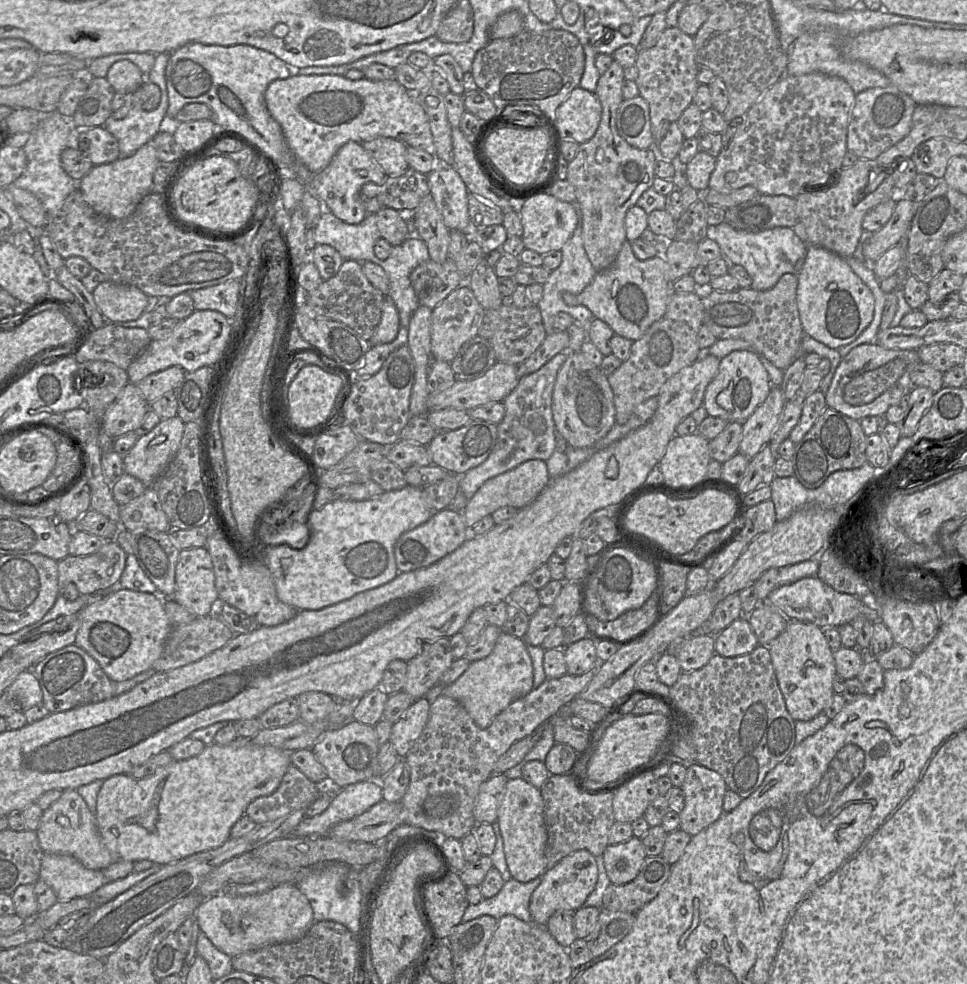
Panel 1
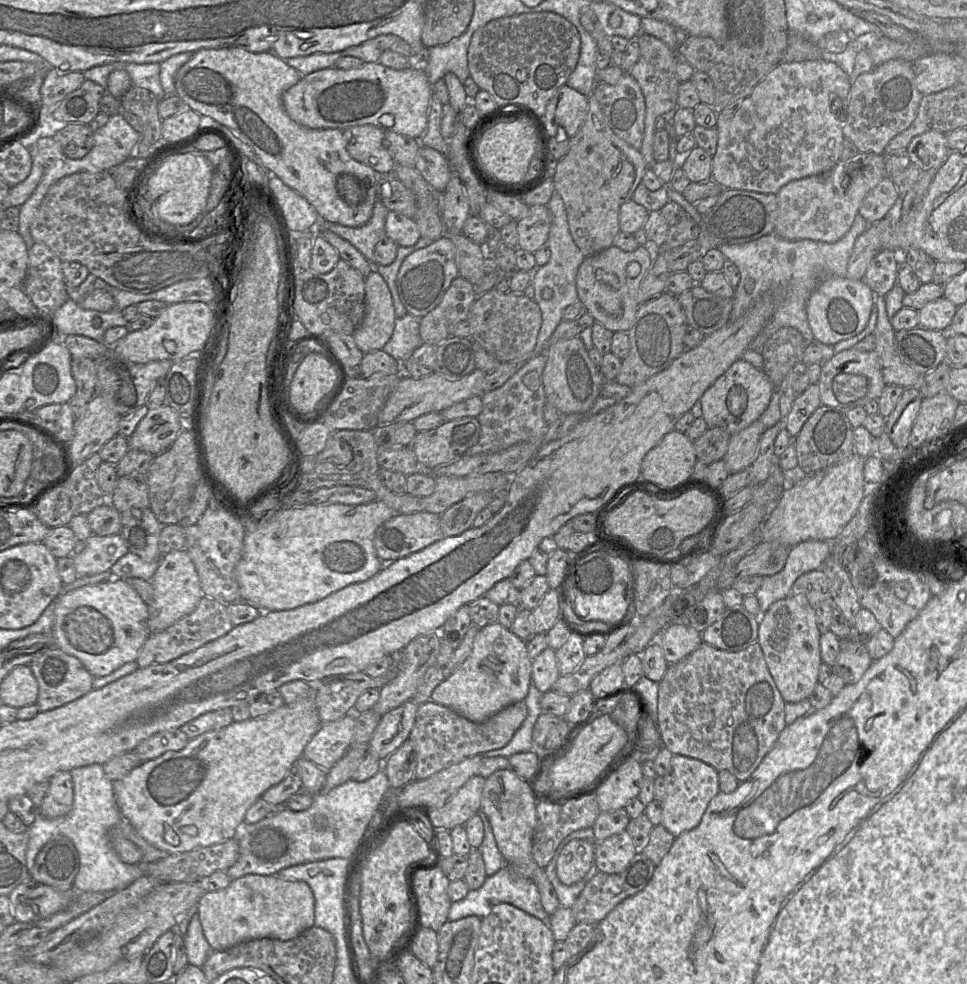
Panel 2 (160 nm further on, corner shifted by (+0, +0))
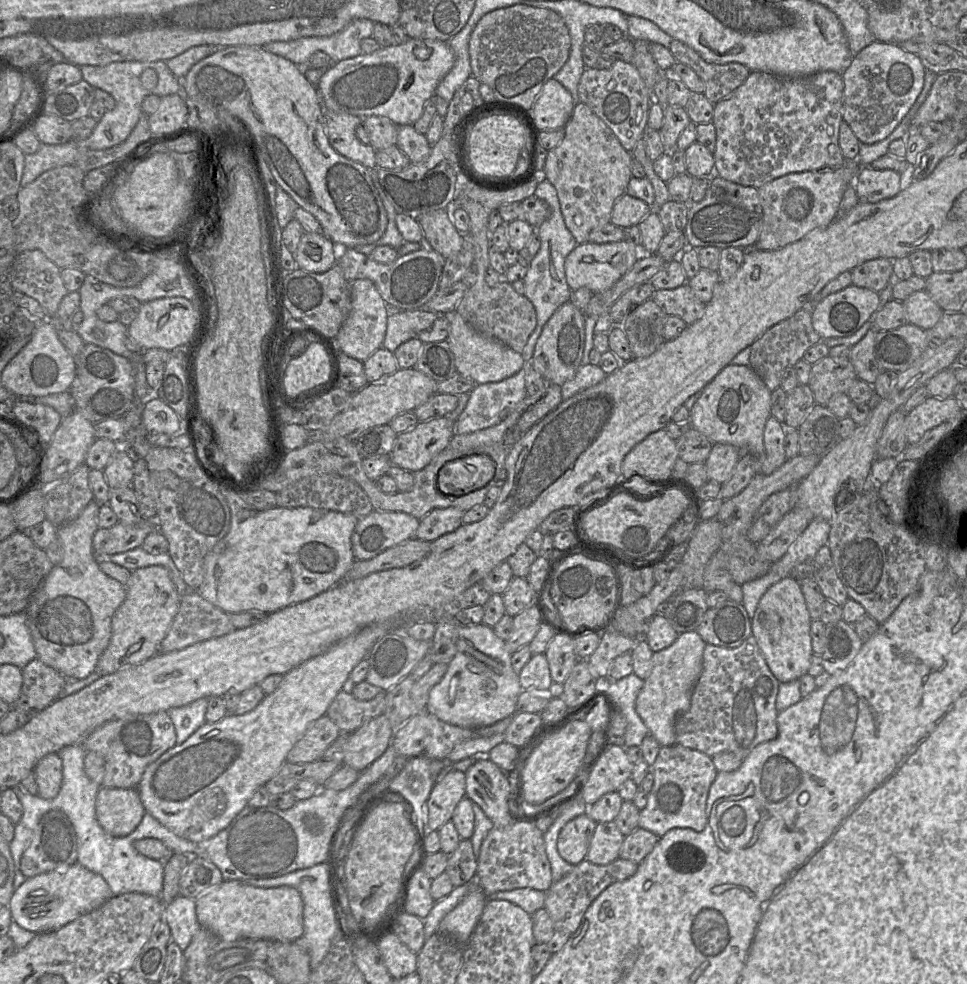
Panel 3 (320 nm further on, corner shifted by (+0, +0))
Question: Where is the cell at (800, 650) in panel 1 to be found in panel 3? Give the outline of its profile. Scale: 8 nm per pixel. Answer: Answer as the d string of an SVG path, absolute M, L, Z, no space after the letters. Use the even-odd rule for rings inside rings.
M793 577L781 579L761 597L752 619L752 636L779 683L799 680L807 674L814 655L811 622L800 582Z

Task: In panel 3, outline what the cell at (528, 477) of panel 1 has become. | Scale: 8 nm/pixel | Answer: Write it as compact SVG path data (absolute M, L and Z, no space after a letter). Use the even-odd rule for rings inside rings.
M456 507L435 508L420 519L415 538L432 542L463 524L463 510Z

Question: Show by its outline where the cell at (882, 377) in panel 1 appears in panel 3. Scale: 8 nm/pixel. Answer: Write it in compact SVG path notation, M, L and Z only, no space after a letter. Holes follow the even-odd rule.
M827 356L812 365L808 386L813 392L815 402L826 406L834 394L848 394L856 379L854 367L848 358Z

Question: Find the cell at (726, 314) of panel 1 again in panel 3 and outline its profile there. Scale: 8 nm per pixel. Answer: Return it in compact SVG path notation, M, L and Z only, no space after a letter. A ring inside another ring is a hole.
M687 282L675 289L656 290L651 298L668 315L680 317L687 325L699 320L706 304L700 301Z

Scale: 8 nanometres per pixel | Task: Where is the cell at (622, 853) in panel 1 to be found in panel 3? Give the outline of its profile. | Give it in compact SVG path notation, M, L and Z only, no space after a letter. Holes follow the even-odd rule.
M613 822L597 823L586 860L596 865L608 865L619 858L624 835Z

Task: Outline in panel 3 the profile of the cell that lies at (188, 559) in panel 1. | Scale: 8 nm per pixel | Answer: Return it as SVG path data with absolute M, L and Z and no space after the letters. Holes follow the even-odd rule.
M147 566L131 571L125 585L126 598L112 618L110 642L98 659L96 671L101 676L136 666L153 657L176 616L181 597L166 568Z

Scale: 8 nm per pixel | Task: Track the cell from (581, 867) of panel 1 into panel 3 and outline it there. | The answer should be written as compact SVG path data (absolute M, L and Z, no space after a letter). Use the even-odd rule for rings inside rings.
M588 814L569 821L560 831L557 850L568 864L577 865L586 859L596 822Z

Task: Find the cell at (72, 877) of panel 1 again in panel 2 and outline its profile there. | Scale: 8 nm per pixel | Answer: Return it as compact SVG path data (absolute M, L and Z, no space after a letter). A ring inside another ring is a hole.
M91 764L70 771L73 783L74 801L71 811L59 818L48 819L39 812L34 822L24 829L28 834L26 867L31 876L35 858L52 836L64 835L75 846L79 856L79 871L74 879L73 888L78 892L118 892L129 887L144 876L137 864L124 863L111 845L111 830L118 829L120 834L136 844L142 852L141 862L153 863L168 854L150 845L134 827L124 819L116 803L113 781L105 774L103 766Z

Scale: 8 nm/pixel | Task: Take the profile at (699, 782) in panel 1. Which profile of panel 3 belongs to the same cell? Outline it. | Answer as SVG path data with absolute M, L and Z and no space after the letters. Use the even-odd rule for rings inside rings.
M680 745L661 747L650 767L654 783L648 794L647 805L640 811L639 828L663 837L675 828L689 828L702 832L706 826L706 801L718 771L712 758L702 752Z

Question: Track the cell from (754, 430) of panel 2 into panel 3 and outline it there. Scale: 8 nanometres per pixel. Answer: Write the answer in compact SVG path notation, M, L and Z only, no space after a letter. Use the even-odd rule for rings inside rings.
M713 444L711 453L705 461L709 481L716 481L721 485L726 482L739 459L742 450L731 444Z

